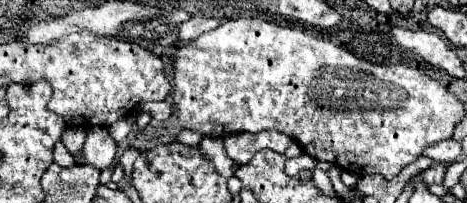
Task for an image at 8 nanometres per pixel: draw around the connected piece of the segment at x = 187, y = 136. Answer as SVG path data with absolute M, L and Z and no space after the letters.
M184 129L178 133L178 141L184 143L184 145L198 145L206 135L200 133L200 131L190 131L190 129Z

